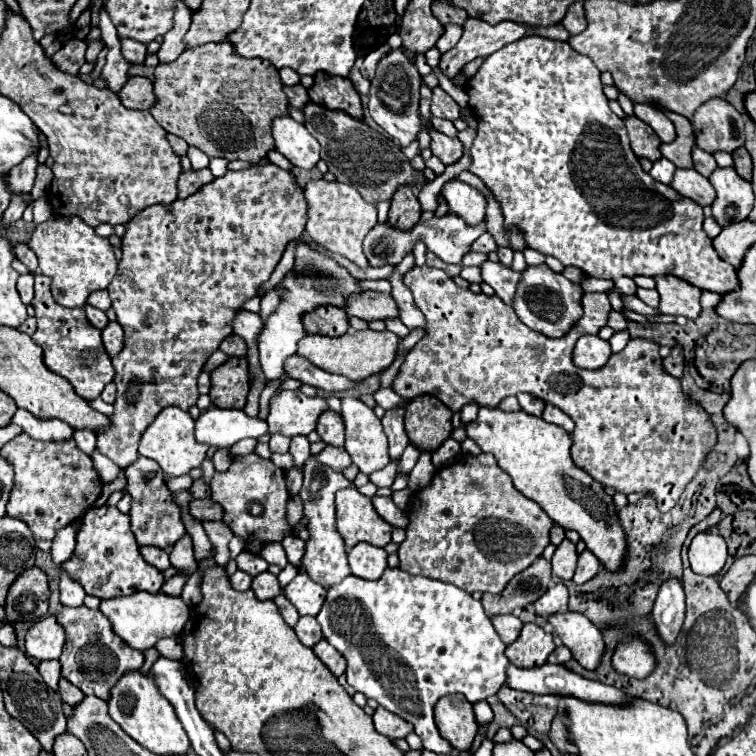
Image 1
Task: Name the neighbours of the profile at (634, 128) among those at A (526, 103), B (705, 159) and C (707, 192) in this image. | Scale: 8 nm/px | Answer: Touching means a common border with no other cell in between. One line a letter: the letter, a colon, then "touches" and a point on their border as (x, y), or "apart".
A: touches (629, 139)
B: apart
C: apart

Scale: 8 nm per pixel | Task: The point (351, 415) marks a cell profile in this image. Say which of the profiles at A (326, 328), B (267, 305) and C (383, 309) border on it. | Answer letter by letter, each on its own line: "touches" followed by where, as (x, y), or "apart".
A: apart
B: apart
C: apart

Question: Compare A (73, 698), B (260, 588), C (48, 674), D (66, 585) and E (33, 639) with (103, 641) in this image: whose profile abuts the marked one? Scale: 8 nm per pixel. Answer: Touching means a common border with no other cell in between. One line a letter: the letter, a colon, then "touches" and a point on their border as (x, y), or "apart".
A: touches (74, 685)
B: apart
C: touches (60, 667)
D: touches (72, 606)
E: touches (64, 635)

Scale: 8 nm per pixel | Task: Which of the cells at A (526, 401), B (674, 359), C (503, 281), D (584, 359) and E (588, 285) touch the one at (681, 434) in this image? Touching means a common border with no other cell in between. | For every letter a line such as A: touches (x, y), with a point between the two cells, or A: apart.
A: touches (534, 395)
B: touches (668, 372)
C: touches (502, 300)
D: touches (584, 368)
E: touches (595, 291)

